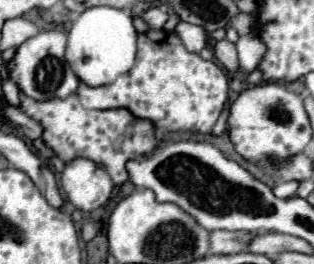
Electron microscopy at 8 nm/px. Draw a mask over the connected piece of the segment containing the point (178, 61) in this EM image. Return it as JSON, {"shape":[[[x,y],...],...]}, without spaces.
{"shape":[[[134,16],[138,30],[138,56],[130,72],[116,78],[112,84],[92,88],[88,84],[78,86],[76,94],[86,108],[112,110],[126,108],[134,118],[150,120],[158,132],[198,132],[208,134],[218,118],[218,108],[224,108],[228,98],[228,80],[224,72],[210,60],[200,58],[184,48],[176,32],[154,30],[140,16]]]}

